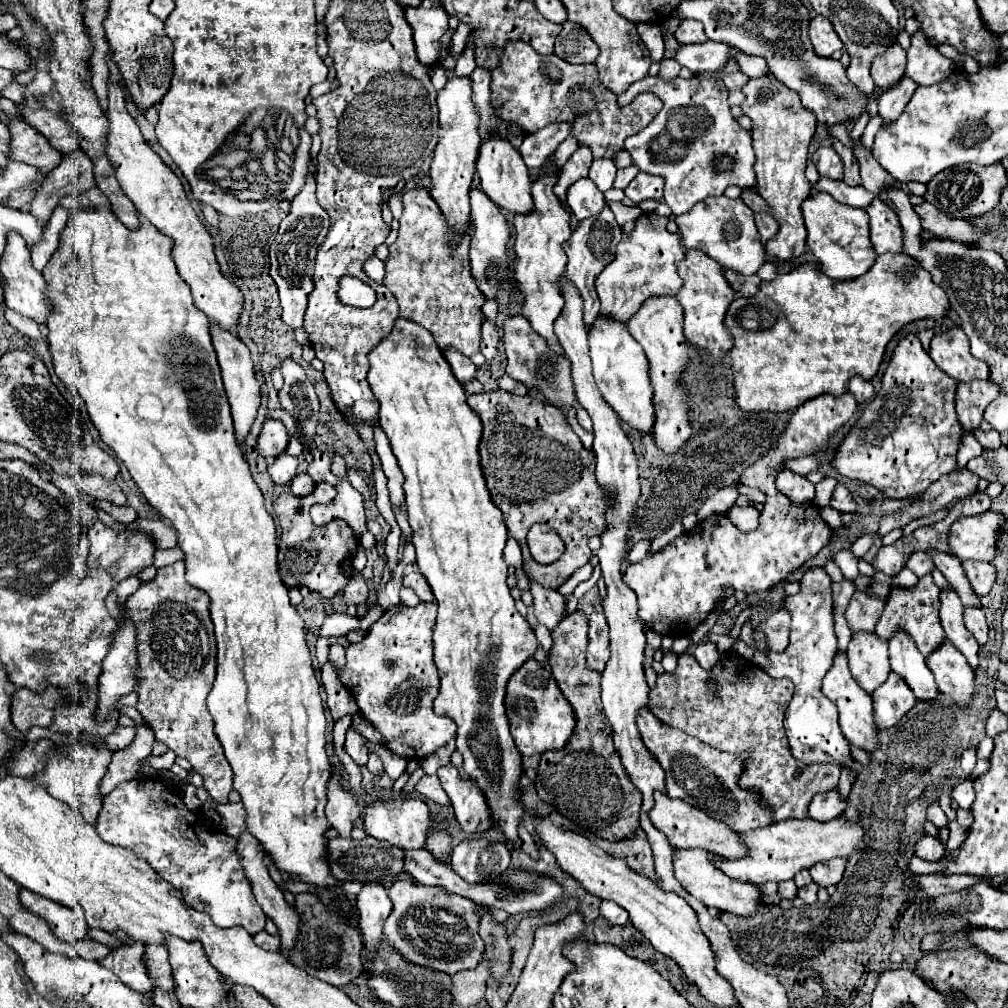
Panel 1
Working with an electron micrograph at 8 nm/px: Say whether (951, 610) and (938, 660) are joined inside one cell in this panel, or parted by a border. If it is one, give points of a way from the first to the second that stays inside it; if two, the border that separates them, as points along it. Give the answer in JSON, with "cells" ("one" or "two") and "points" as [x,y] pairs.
{"cells":"two","points":[[947,639],[961,652],[961,655],[964,655],[966,657],[968,664],[973,668],[973,671],[975,671]]}

